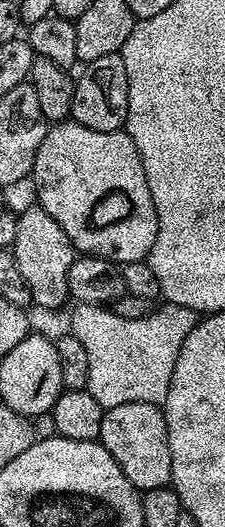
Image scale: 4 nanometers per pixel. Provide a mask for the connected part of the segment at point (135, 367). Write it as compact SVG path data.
M167 303L153 308L150 315L142 319L126 319L119 317L111 308L102 305L77 304L72 313L70 331L86 347L86 355L90 362L90 379L88 393L98 399L104 410L118 407L122 403L150 403L163 406L166 395L170 391L170 379L174 375L174 363L178 363L178 351L182 351L182 343L186 343L186 335L196 326L198 314L190 307L169 305Z

